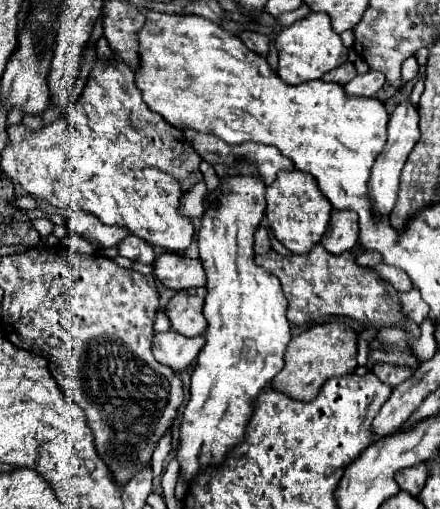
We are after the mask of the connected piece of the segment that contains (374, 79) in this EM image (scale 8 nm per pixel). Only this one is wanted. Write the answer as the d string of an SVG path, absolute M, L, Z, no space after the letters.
M367 71L363 75L357 75L355 79L351 79L347 85L345 85L345 91L349 95L375 95L381 87L385 85L385 79L383 79L383 73L379 71Z

